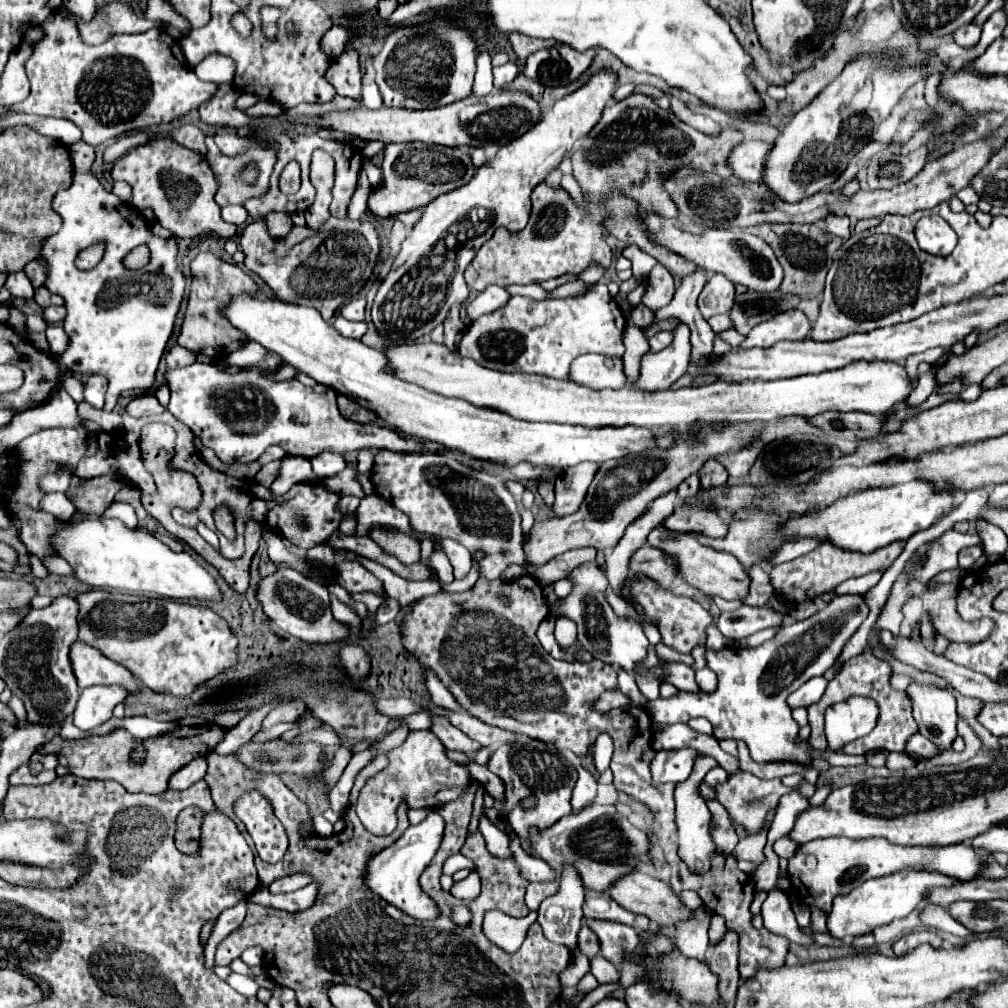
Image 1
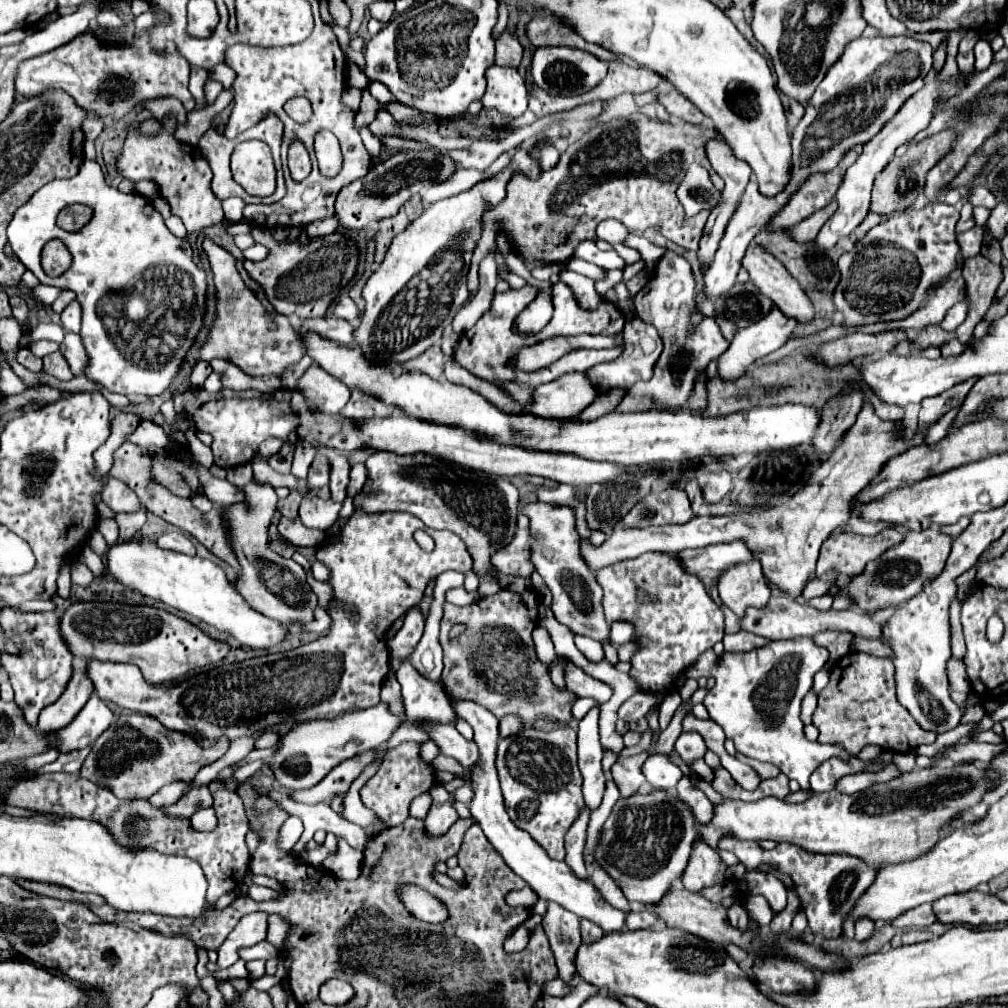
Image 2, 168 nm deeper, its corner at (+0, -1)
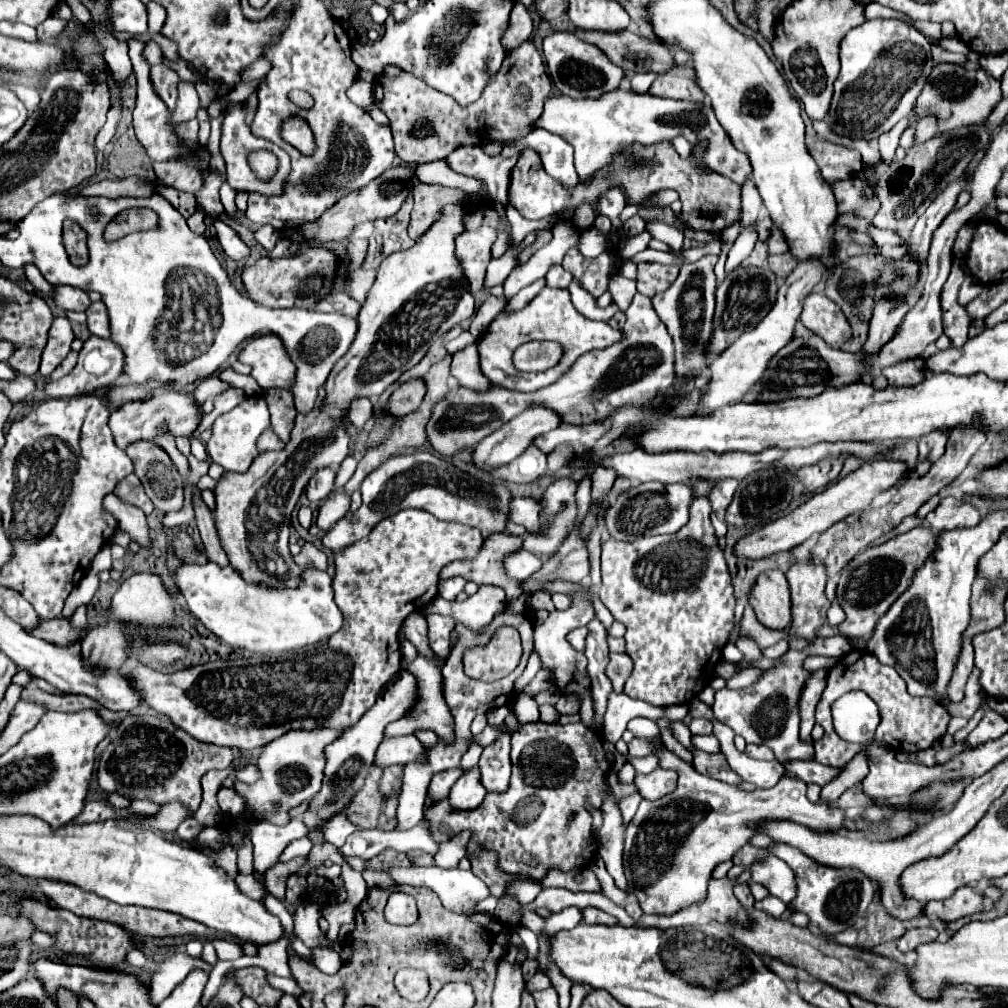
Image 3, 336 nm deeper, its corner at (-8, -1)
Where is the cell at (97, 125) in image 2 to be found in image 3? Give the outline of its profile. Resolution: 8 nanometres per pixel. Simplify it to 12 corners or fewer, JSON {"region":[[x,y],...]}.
{"region":[[154,40],[146,42],[144,58],[150,66],[162,60],[162,50]]}

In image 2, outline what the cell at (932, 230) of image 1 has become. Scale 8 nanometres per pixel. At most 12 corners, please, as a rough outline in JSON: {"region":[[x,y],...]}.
{"region":[[984,228],[958,236],[962,250],[968,250],[968,258],[980,254]]}

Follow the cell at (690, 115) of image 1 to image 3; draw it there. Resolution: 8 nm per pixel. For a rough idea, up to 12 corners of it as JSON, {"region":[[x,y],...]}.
{"region":[[672,72],[654,80],[654,96],[704,102],[694,80]]}

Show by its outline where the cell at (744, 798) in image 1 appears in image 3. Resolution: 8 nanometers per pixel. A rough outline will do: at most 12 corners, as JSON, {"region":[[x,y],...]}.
{"region":[[694,750],[694,768],[726,784],[742,784],[722,758]]}

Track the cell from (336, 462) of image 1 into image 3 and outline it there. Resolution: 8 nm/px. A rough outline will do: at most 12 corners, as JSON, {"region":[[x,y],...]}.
{"region":[[322,468],[310,478],[306,496],[312,506],[334,490],[336,472]]}

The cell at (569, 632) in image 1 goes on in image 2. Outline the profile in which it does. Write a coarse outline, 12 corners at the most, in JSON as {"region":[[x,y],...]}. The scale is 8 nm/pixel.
{"region":[[560,658],[560,664],[552,668],[550,678],[560,690],[566,688],[564,682],[564,664],[566,658]]}

